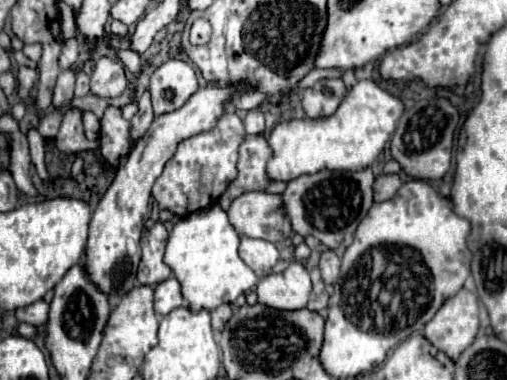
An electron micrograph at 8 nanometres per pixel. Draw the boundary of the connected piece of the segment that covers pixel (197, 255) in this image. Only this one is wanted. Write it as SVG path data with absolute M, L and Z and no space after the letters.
M217 203L175 223L167 241L165 263L171 267L173 277L181 283L181 293L189 311L211 311L217 305L233 303L241 293L255 289L259 277L241 261L237 247L239 235L229 223L227 213Z

